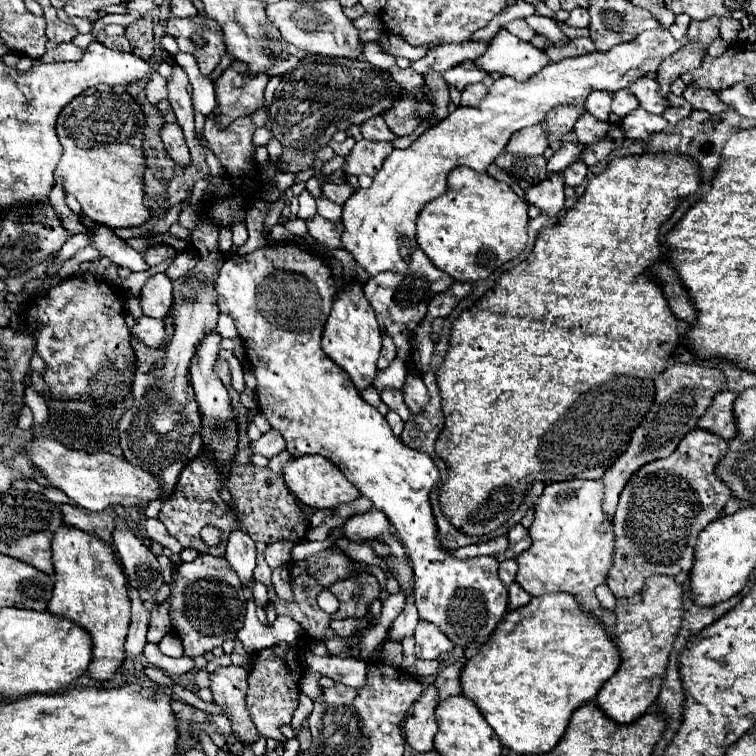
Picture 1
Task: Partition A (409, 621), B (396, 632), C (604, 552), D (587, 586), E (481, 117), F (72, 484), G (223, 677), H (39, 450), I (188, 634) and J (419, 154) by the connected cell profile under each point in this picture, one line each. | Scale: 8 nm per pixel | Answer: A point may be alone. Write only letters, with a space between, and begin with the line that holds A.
A B
C D
E J
F H
G
I

